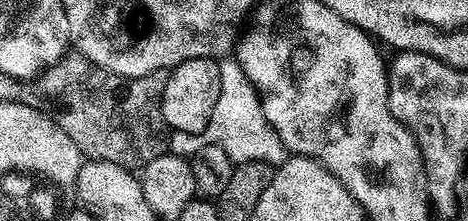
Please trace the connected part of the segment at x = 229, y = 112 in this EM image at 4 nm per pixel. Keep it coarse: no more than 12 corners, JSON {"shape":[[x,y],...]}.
{"shape":[[219,62],[221,92],[201,135],[235,163],[278,168],[289,151],[241,64]]}

